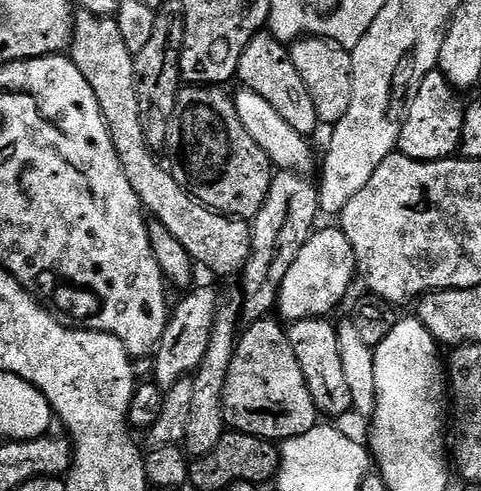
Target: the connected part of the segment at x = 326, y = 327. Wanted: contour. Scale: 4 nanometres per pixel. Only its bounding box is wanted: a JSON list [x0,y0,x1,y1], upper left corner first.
[288,318,352,415]

